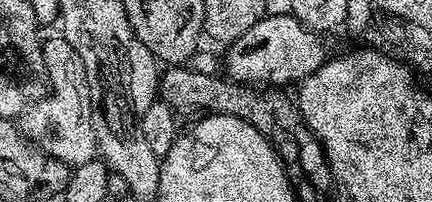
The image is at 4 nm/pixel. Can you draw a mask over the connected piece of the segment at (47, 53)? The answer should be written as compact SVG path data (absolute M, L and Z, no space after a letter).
M56 35L43 42L44 72L50 82L50 92L39 101L28 106L18 121L18 128L33 144L46 145L53 162L61 161L61 166L75 167L93 160L97 156L96 136L92 126L92 108L88 102L88 86L80 68L80 60L62 35Z

